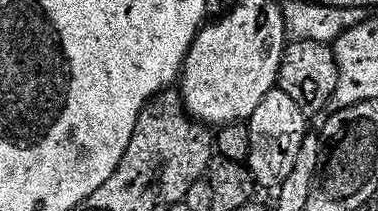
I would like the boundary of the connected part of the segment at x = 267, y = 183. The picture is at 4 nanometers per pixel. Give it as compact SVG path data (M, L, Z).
M279 87L272 89L263 103L255 107L255 115L251 115L247 122L251 137L247 168L260 188L262 185L270 191L276 190L287 179L287 175L291 175L295 158L299 155L299 147L307 136L305 121L307 114L299 107L299 103L295 103L295 99L291 99L291 95L287 95Z

